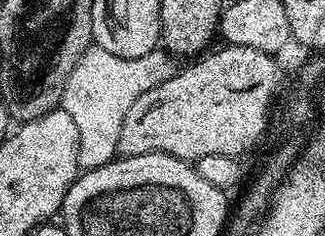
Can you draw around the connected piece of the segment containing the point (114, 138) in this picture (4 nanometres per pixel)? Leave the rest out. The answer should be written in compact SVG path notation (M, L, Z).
M89 48L78 60L74 72L64 85L60 106L74 120L78 128L78 160L81 171L93 170L111 162L118 154L118 132L122 132L122 120L130 104L150 88L170 80L178 69L173 55L157 48L141 58L114 56L99 48Z

